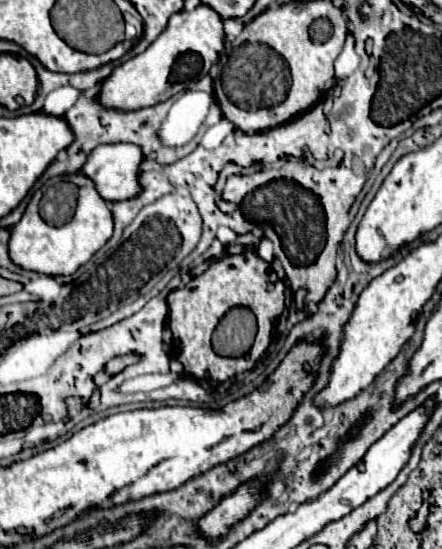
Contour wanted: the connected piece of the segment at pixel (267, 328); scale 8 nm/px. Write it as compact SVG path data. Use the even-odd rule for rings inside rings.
M242 252L242 254L228 254L210 264L206 272L194 276L184 288L170 292L168 306L170 306L170 330L174 340L178 342L178 360L184 366L184 372L194 378L206 378L214 382L224 382L226 378L250 370L268 350L274 334L274 326L282 312L286 310L286 286L280 282L272 266L262 260L256 252ZM266 282L274 282L274 290L266 290ZM232 306L246 306L258 318L258 338L248 354L240 358L226 358L218 356L212 350L212 332L220 318Z

